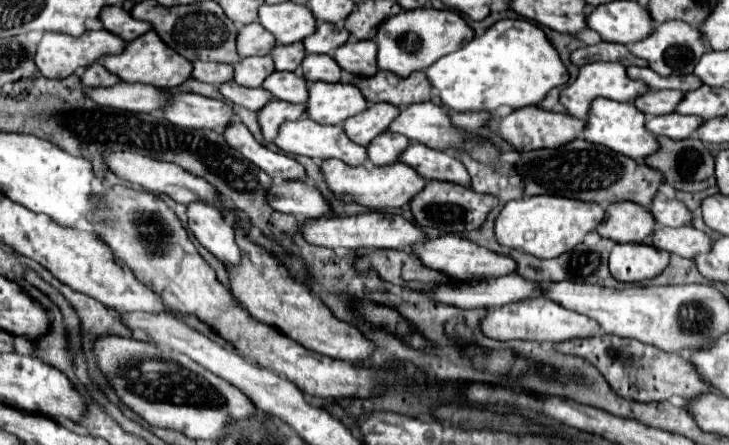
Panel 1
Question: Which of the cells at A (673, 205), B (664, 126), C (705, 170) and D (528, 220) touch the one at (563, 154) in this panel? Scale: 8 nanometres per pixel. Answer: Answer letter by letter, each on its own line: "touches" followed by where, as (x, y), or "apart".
A: touches (652, 197)
B: apart
C: touches (655, 169)
D: touches (565, 196)

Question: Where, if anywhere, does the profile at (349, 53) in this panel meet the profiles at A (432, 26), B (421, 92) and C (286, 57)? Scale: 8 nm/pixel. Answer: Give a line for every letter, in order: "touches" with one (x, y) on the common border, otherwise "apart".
A: touches (376, 53)
B: touches (365, 75)
C: apart

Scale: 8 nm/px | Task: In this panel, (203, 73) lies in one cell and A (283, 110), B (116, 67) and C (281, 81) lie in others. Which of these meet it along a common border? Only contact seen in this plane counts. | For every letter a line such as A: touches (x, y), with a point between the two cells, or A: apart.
A: apart
B: touches (191, 69)
C: apart

